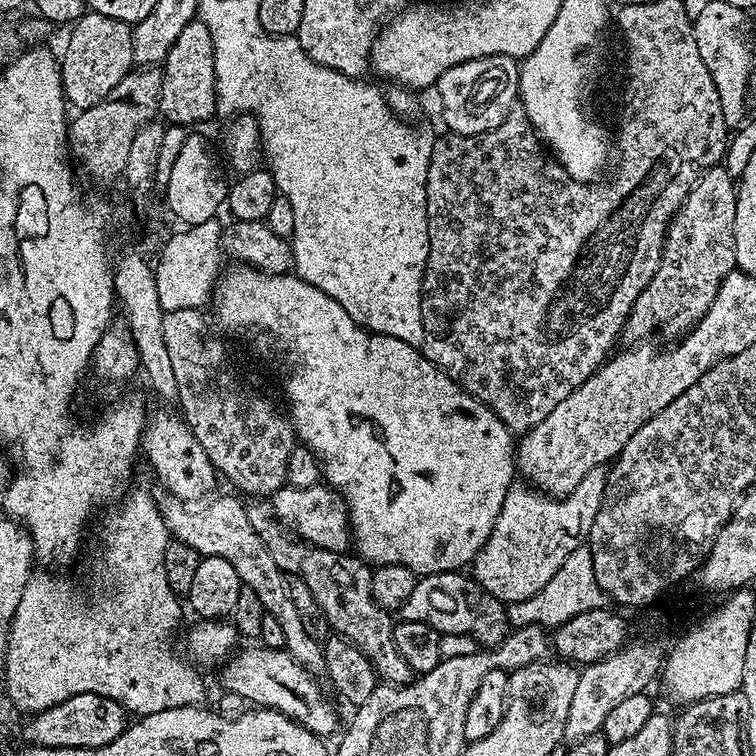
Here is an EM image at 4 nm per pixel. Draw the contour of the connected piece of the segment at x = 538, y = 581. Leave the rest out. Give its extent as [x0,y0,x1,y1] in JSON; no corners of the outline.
[470,467,607,605]

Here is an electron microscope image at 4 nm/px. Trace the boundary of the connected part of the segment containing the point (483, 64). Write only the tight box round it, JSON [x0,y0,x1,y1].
[434,56,520,136]

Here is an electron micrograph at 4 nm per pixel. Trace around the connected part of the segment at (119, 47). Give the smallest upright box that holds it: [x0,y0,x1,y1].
[60,11,134,110]

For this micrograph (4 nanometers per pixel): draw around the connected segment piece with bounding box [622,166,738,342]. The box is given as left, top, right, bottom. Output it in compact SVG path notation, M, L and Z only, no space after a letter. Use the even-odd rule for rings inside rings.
M724 166L708 168L697 184L690 190L684 199L684 204L676 211L668 233L664 235L664 249L658 262L658 270L654 278L638 294L634 306L624 323L623 339L628 342L644 342L656 331L664 336L679 338L690 331L698 321L710 310L710 302L718 294L722 282L736 268L736 251L734 250L734 218L736 217L737 181Z

